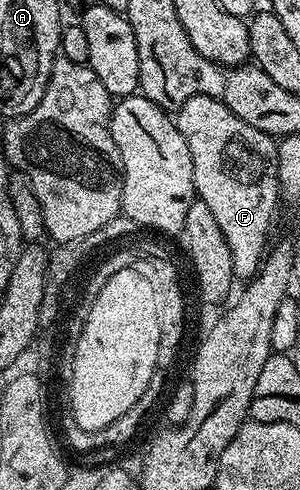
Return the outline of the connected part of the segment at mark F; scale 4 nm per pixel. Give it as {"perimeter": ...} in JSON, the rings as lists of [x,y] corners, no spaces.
{"perimeter":[[[193,95],[193,99],[187,99],[177,110],[174,118],[177,131],[181,131],[181,135],[185,135],[185,143],[189,143],[189,155],[193,155],[195,196],[205,203],[205,207],[209,207],[213,219],[217,219],[217,227],[221,227],[221,235],[225,235],[225,243],[229,243],[229,255],[233,255],[236,278],[250,279],[259,272],[259,266],[263,263],[269,248],[267,232],[271,229],[275,208],[281,205],[279,146],[276,138],[265,131],[257,131],[257,127],[249,127],[245,119],[237,119],[237,115],[233,115],[225,103],[209,95]]]}

